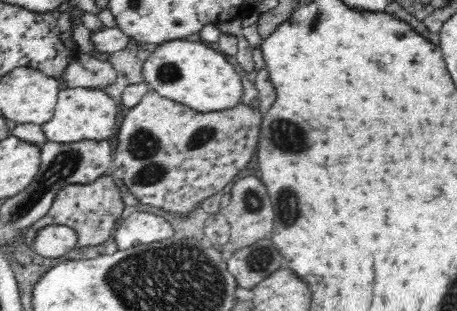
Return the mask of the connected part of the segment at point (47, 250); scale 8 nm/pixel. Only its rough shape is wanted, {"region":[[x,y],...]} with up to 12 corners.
{"region":[[51,225],[38,233],[33,248],[59,257],[79,245],[78,231]]}

